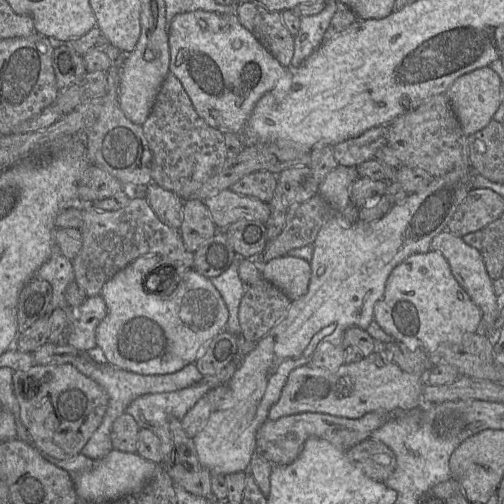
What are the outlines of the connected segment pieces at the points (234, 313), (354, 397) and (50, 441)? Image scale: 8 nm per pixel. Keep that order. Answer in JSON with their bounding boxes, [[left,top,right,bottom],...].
[[210,254,245,337],[268,344,424,420],[12,363,108,460]]

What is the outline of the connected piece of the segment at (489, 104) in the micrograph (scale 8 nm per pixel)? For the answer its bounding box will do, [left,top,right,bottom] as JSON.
[445,66,502,135]

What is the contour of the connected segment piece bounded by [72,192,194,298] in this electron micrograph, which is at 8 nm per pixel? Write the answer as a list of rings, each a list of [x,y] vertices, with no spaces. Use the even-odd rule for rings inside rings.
[[[144,192],[137,193],[127,206],[118,210],[97,210],[88,204],[82,204],[81,209],[83,223],[80,231],[83,244],[72,263],[75,281],[88,298],[100,295],[107,281],[136,258],[146,254],[158,254],[171,260],[159,270],[162,273],[159,276],[159,289],[165,283],[164,270],[170,269],[171,272],[181,275],[185,270],[193,268],[194,253],[185,248],[178,229],[160,221],[144,197]]]

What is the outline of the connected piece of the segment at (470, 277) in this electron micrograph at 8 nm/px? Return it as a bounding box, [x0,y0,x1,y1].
[431,231,500,339]

